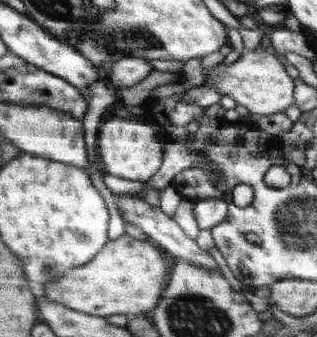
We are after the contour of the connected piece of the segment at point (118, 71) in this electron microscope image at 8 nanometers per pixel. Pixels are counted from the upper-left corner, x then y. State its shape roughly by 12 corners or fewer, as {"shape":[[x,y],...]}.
{"shape":[[125,56],[106,78],[119,90],[139,84],[155,68],[146,58]]}

